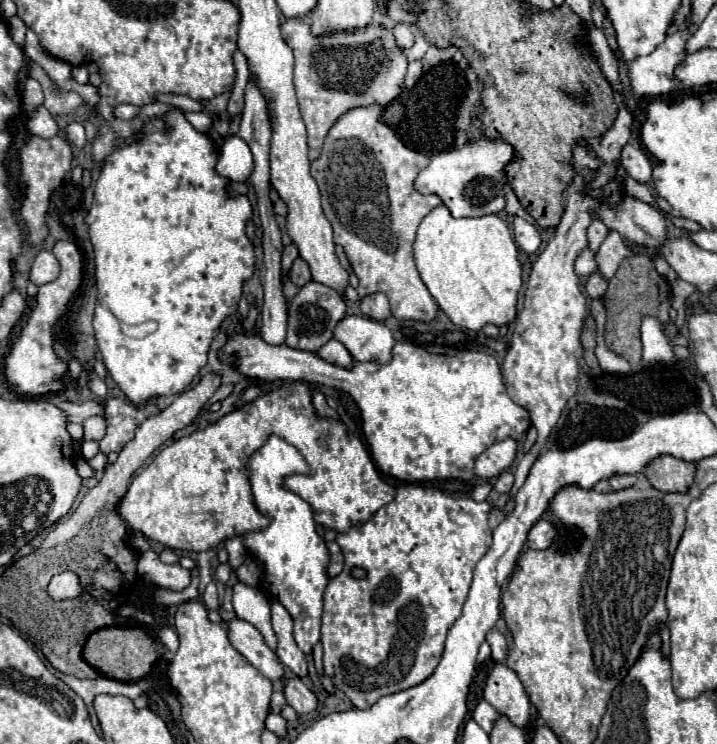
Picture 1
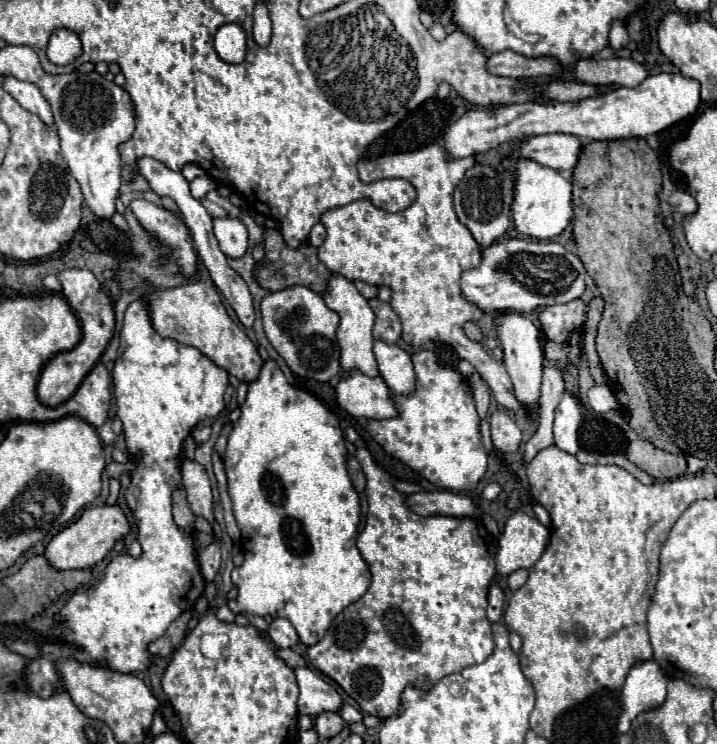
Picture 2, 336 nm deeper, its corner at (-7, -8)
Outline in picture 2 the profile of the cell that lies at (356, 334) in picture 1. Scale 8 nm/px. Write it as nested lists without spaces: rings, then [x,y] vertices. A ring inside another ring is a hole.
[[[375,342],[373,346],[381,378],[387,382],[391,392],[399,396],[409,396],[415,392],[415,370],[411,356],[395,346],[395,344],[385,344],[385,342]]]

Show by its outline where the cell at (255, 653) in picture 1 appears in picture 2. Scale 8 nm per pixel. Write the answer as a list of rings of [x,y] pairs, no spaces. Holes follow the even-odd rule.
[[[295,668],[299,684],[299,714],[319,716],[321,712],[339,712],[343,706],[341,694],[333,684],[323,680],[311,668]]]

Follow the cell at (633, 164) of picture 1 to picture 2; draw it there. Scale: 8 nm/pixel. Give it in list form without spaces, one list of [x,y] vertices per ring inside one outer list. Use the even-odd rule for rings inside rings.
[[[675,192],[669,200],[669,204],[681,212],[683,216],[689,216],[689,214],[695,214],[697,212],[697,202],[695,198],[689,194],[689,192]]]

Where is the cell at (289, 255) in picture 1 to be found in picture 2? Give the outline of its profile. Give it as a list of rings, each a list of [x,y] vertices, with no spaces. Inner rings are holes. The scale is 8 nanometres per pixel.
[[[319,222],[319,224],[315,224],[315,226],[313,226],[313,230],[311,230],[311,234],[309,234],[309,242],[311,242],[311,246],[319,248],[319,246],[323,244],[325,236],[327,236],[327,232],[325,232],[325,226],[323,226],[321,222]]]

